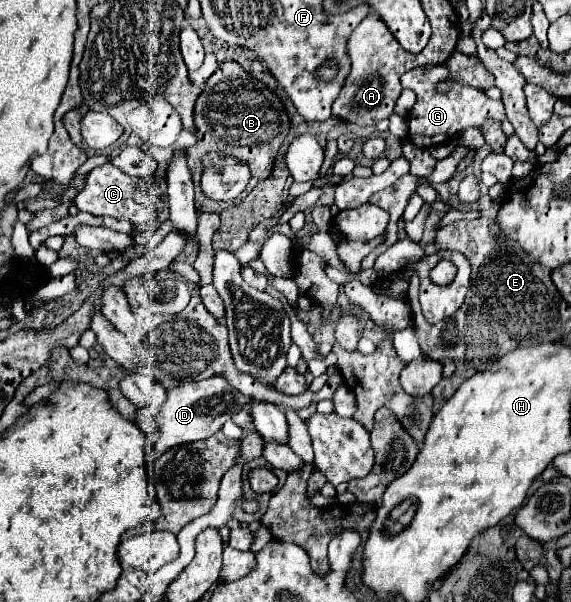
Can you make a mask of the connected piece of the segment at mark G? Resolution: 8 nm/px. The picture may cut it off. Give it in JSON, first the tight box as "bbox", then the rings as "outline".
{"bbox":[402,64,504,149],"outline":[[[444,64],[418,67],[402,75],[402,87],[408,87],[416,93],[416,105],[412,107],[412,125],[408,135],[414,147],[426,149],[426,147],[440,145],[468,127],[480,127],[486,117],[496,117],[500,121],[504,119],[502,101],[488,99],[478,89],[472,89],[466,85],[454,85],[448,93],[438,93],[434,85],[436,81],[442,81],[446,75],[448,75],[448,68]]]}

